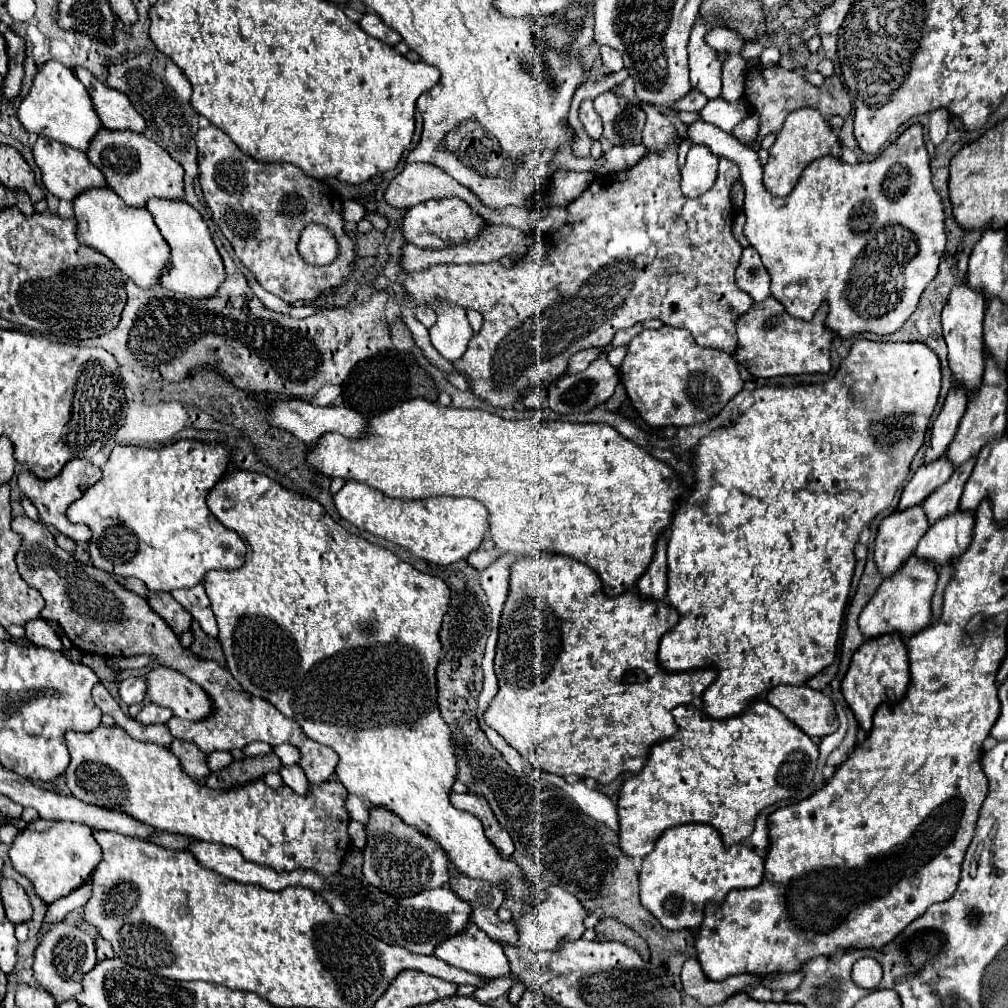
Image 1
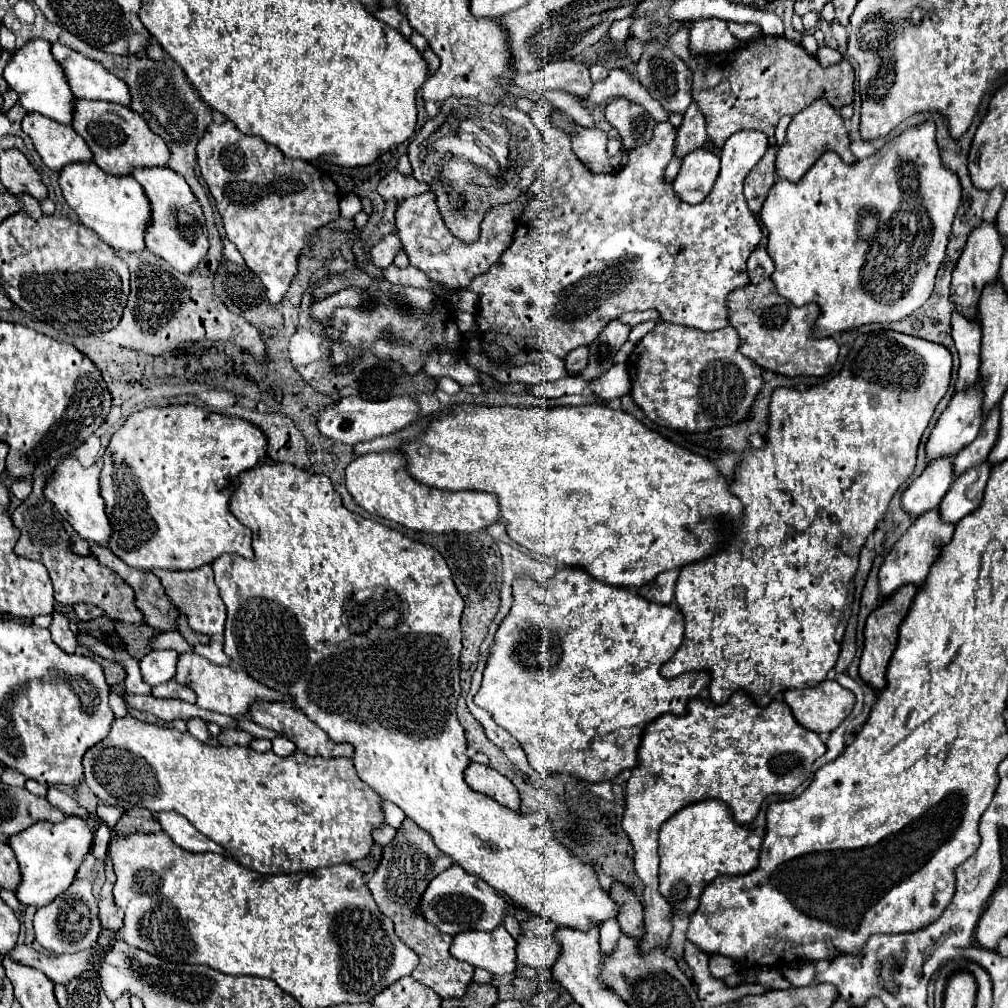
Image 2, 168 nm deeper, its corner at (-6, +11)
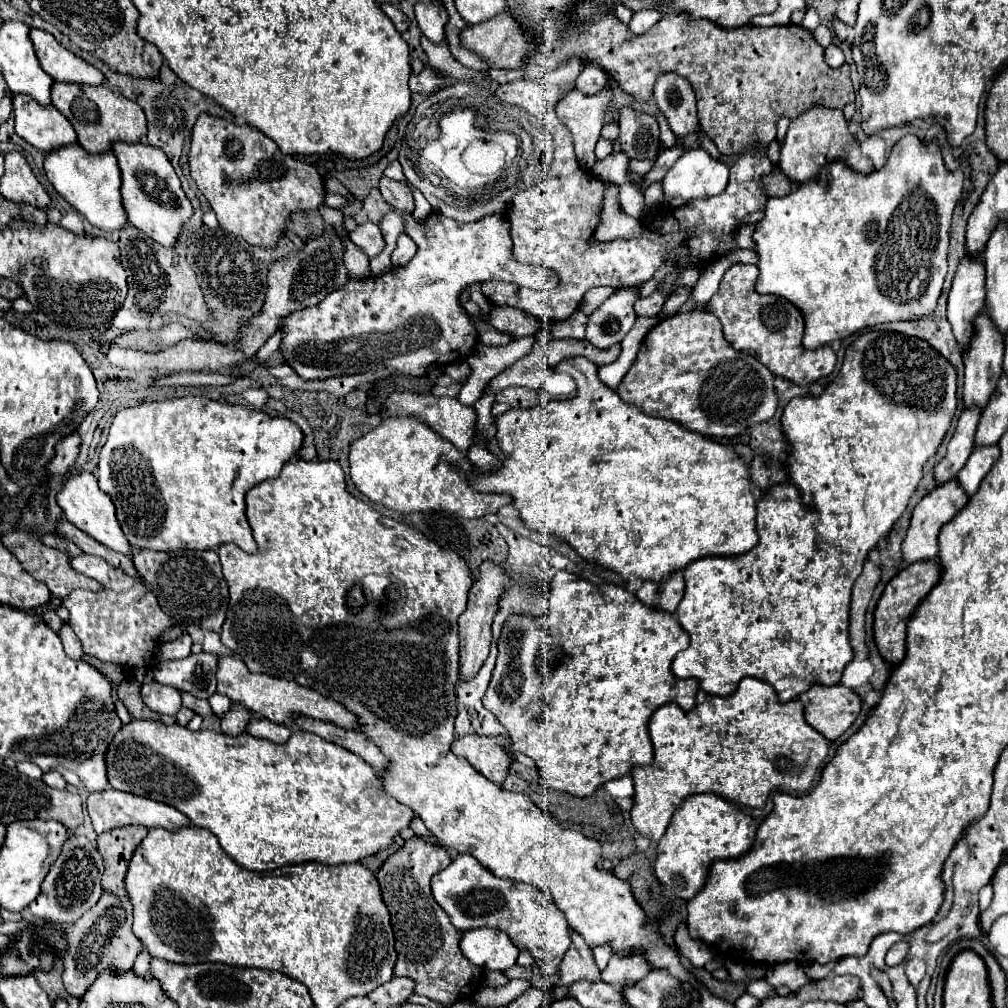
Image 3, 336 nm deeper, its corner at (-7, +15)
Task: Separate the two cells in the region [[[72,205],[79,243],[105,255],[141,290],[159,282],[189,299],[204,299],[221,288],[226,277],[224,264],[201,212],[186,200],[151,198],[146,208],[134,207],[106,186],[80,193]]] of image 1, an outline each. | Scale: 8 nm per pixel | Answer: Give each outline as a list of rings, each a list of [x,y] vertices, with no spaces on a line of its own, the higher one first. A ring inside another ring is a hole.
[[[108,186],[90,188],[80,193],[75,196],[72,205],[73,219],[77,221],[76,237],[81,245],[105,255],[141,290],[149,290],[149,287],[160,282],[161,270],[169,262],[170,246],[162,238],[150,211],[144,207],[127,205]]]
[[[151,198],[146,205],[145,209],[150,211],[162,238],[170,246],[169,262],[161,270],[160,285],[189,299],[211,298],[217,294],[226,271],[201,212],[186,200]]]

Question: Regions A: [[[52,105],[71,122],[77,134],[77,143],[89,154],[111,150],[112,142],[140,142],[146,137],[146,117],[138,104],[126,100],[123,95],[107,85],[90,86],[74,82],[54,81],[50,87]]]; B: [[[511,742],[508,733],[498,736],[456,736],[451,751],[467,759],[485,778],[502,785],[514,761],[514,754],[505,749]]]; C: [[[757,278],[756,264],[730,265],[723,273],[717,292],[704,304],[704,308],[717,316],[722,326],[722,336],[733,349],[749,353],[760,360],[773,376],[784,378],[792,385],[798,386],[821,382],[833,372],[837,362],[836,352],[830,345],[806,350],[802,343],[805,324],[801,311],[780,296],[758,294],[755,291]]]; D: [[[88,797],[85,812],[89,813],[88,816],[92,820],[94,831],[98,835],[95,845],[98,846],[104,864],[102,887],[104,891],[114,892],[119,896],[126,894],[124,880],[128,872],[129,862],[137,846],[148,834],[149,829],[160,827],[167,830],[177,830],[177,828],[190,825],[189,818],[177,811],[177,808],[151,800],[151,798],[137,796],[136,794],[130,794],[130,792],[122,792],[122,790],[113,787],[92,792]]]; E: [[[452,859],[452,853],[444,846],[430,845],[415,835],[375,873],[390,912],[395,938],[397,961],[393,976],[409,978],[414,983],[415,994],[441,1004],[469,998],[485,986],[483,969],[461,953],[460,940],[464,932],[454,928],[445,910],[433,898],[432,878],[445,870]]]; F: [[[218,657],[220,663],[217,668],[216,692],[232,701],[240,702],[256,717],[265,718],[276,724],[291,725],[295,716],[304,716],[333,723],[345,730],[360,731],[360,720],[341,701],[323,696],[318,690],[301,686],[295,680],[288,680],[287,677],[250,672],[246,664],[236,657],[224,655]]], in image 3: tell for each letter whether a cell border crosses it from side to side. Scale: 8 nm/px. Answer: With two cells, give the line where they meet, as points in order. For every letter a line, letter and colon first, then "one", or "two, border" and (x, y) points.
A: one
B: one
C: one
D: two, border (148, 829), (144, 825), (131, 824), (105, 830), (98, 835)
E: one
F: one

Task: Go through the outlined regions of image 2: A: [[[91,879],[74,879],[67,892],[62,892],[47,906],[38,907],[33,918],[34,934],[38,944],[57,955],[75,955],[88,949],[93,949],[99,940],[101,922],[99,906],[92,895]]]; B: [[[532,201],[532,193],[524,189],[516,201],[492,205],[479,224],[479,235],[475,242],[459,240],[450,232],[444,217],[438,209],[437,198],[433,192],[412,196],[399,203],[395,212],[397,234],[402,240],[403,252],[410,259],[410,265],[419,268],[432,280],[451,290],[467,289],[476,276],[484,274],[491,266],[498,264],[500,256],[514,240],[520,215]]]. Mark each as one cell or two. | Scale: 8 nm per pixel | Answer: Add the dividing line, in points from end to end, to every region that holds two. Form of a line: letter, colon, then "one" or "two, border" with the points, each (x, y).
A: one
B: one

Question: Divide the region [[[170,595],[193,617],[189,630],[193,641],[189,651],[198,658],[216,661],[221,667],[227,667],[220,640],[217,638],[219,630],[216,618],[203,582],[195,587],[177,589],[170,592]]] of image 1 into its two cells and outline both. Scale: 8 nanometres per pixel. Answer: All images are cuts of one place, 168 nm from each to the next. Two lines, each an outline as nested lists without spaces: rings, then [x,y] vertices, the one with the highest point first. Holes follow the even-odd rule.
[[[203,582],[198,583],[195,587],[177,589],[170,592],[170,595],[188,611],[193,619],[198,621],[201,630],[206,635],[217,638],[219,630]]]
[[[193,619],[191,623],[189,632],[191,632],[193,638],[189,651],[191,651],[193,655],[198,658],[216,661],[221,667],[227,667],[220,640],[218,640],[218,638],[206,635],[206,633],[201,630],[198,621],[195,619]]]

